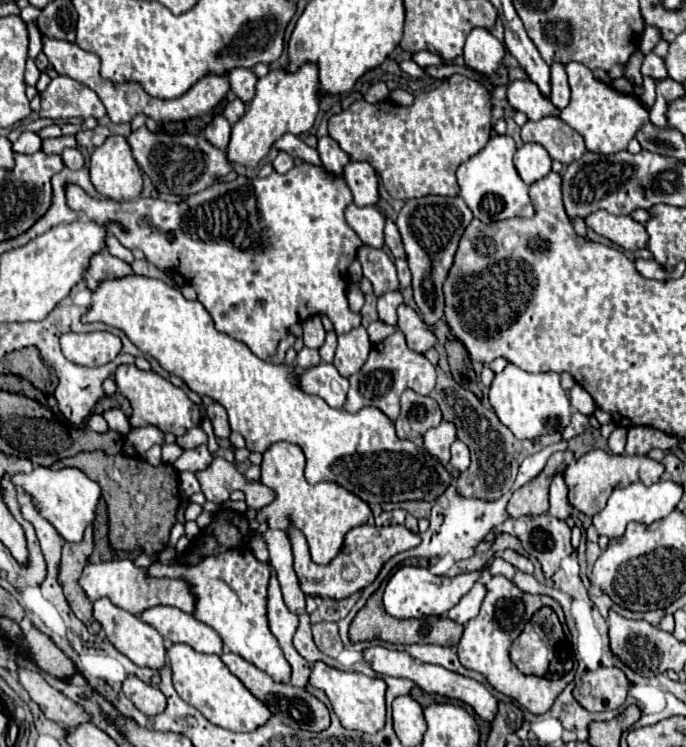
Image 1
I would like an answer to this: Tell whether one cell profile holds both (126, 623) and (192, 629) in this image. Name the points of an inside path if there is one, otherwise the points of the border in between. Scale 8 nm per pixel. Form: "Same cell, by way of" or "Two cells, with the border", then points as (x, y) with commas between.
Two cells, with the border (140, 616), (145, 623), (157, 629), (166, 642)

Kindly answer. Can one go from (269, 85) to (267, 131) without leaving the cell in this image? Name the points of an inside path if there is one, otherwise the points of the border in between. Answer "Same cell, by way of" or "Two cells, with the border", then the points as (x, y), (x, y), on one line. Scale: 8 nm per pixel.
Same cell, by way of (268, 125)

